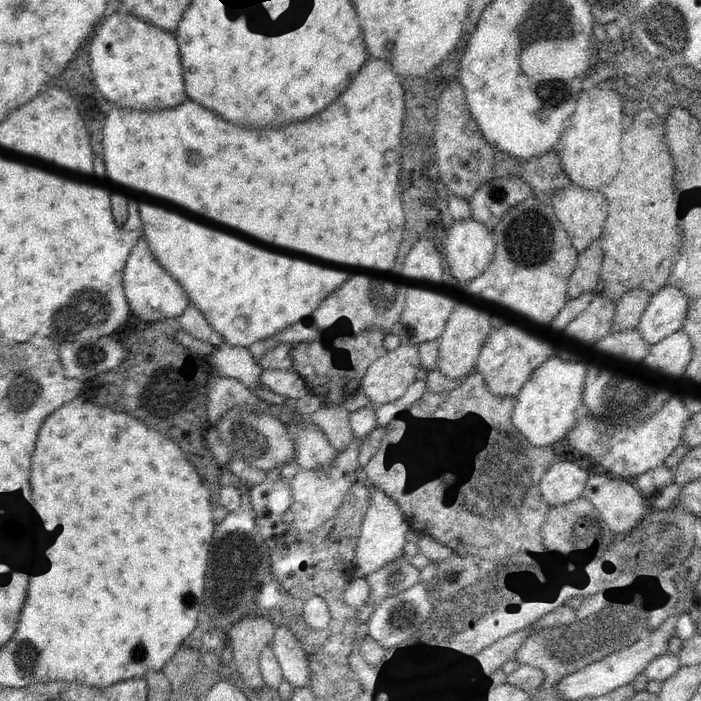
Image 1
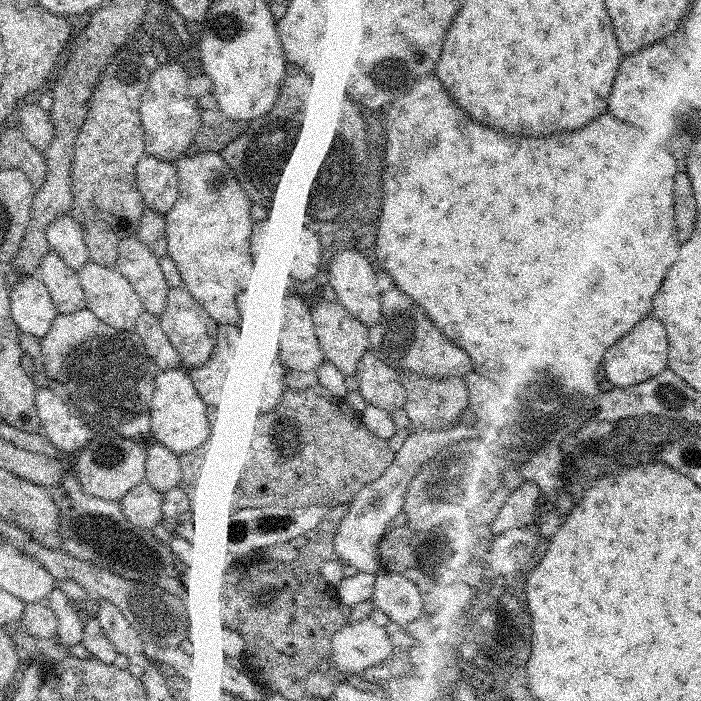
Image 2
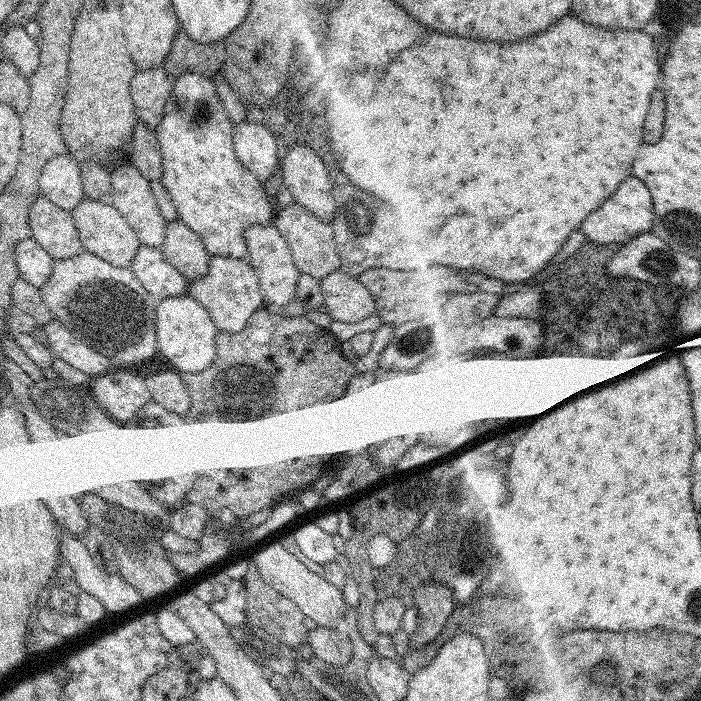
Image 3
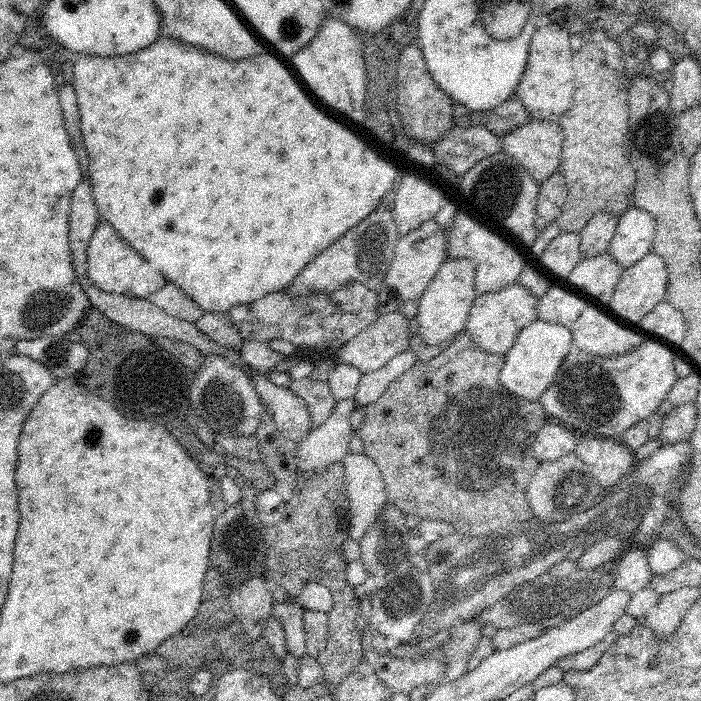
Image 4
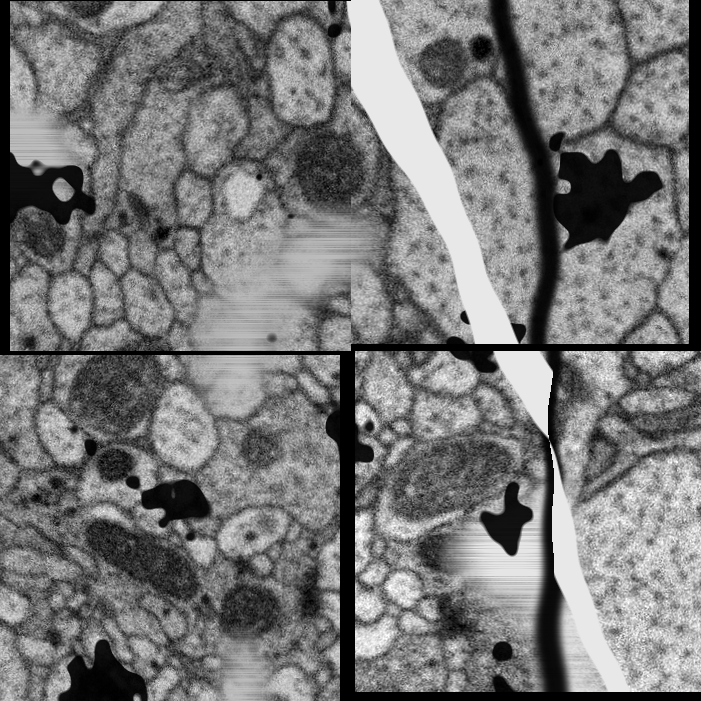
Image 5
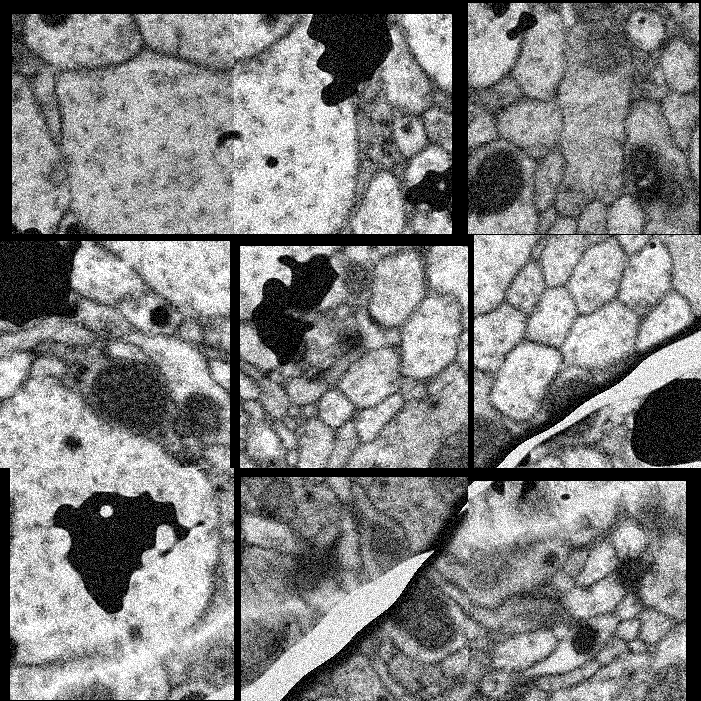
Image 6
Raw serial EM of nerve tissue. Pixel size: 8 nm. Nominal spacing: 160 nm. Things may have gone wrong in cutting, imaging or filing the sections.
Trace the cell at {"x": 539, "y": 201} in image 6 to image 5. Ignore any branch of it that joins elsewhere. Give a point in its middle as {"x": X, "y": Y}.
{"x": 186, "y": 245}

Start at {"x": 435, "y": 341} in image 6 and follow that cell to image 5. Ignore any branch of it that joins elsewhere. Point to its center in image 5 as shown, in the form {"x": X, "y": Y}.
{"x": 289, "y": 335}

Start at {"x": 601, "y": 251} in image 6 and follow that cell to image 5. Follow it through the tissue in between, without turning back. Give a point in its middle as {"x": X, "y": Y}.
{"x": 145, "y": 305}

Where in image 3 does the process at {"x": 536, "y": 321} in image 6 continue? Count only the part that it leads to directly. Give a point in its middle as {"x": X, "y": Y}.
{"x": 162, "y": 282}

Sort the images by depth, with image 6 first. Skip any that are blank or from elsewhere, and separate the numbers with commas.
6, 4, 1, 3, 2, 5

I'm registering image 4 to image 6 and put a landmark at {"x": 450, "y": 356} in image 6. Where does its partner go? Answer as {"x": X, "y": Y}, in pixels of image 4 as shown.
{"x": 461, "y": 317}

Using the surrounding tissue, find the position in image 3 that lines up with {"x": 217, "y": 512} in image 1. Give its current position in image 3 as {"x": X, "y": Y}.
{"x": 499, "y": 455}

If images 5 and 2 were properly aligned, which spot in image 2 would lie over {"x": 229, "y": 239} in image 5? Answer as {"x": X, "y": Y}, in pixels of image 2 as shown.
{"x": 194, "y": 238}

